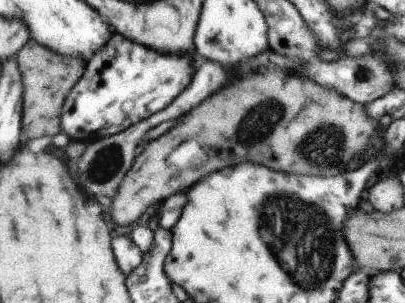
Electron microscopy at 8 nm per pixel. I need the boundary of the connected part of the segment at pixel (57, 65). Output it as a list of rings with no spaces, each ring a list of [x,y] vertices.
[[[33,38],[19,52],[17,58],[24,82],[23,132],[29,138],[57,136],[62,132],[63,105],[71,90],[82,78],[82,75],[85,75],[86,61],[79,56],[63,56],[53,52],[53,50],[37,44]]]

